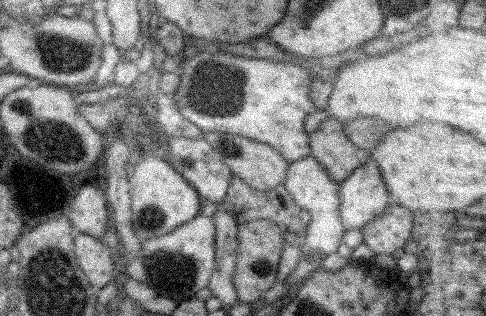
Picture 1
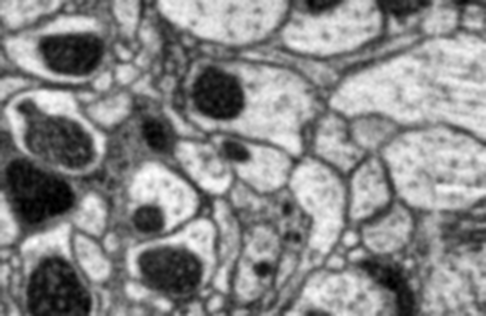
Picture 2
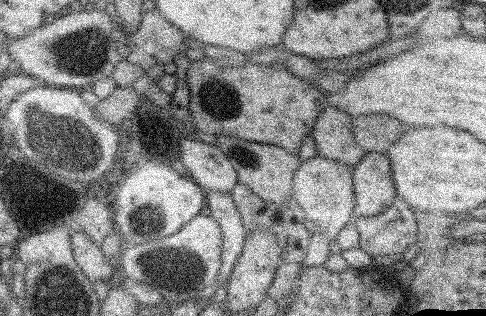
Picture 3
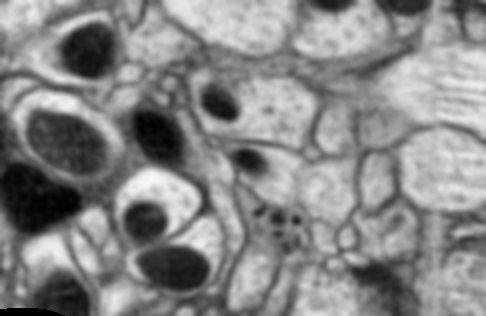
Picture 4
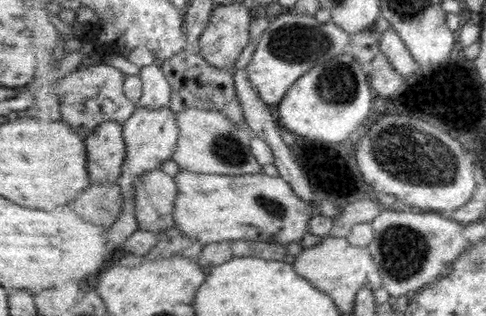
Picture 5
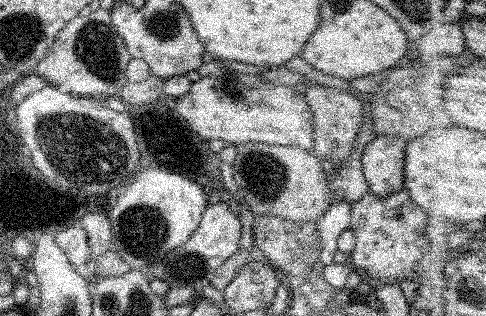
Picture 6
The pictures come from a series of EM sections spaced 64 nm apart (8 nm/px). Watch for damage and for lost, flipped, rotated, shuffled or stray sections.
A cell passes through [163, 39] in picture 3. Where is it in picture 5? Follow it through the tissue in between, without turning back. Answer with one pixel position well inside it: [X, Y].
[335, 266]

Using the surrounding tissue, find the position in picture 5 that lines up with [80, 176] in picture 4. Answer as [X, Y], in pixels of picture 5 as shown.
[404, 126]

